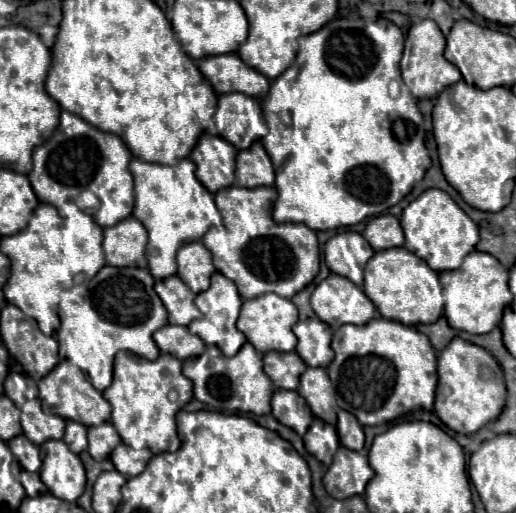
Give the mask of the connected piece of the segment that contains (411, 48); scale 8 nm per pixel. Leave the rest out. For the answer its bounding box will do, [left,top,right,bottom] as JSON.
[402,18,462,98]

